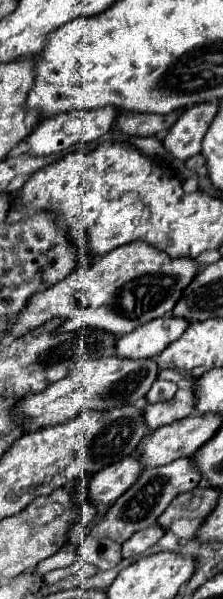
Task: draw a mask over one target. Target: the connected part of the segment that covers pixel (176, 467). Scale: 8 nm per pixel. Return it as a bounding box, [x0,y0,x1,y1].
[92,458,202,544]

